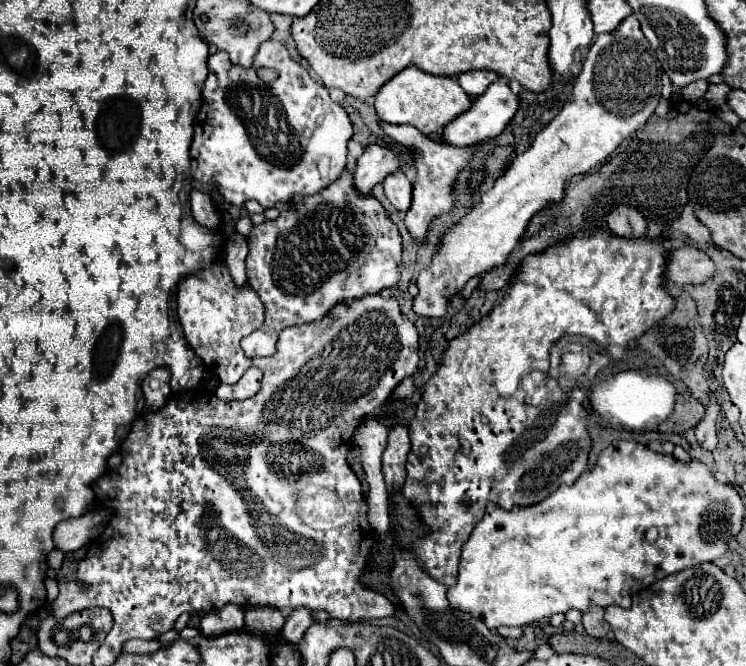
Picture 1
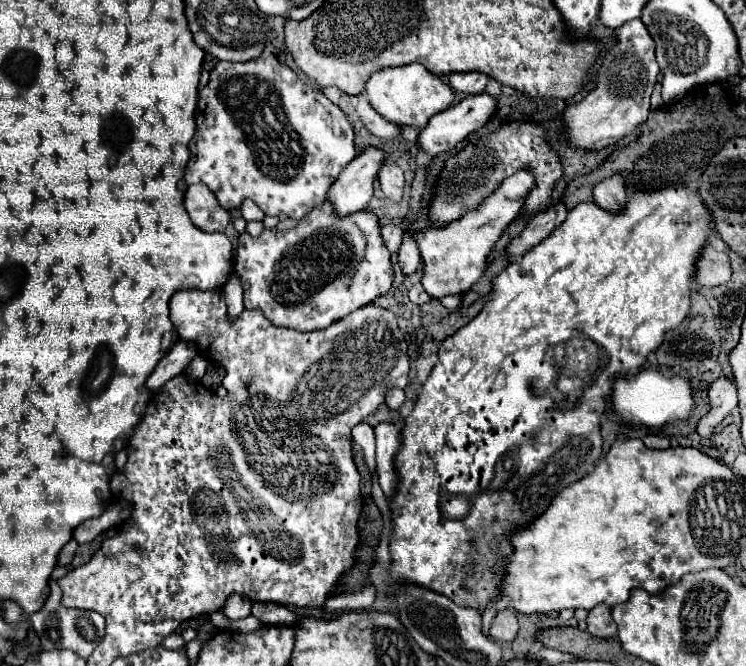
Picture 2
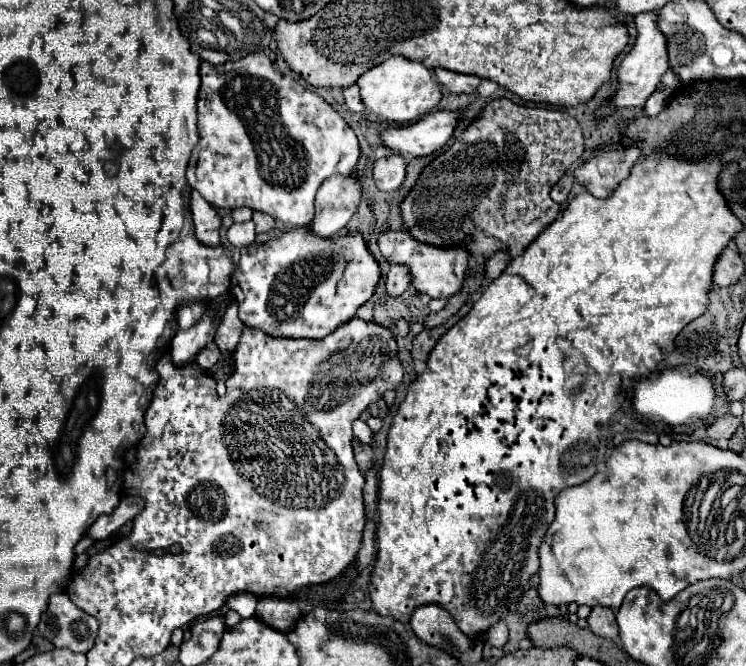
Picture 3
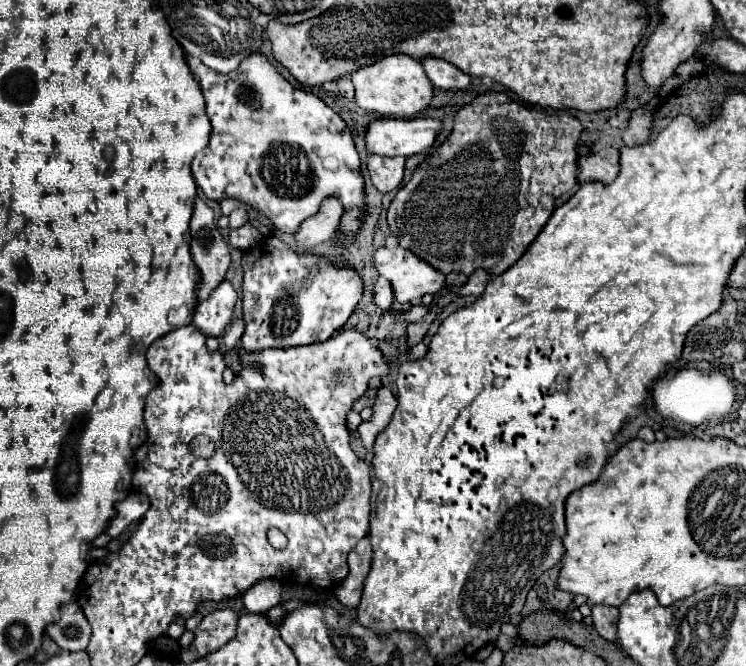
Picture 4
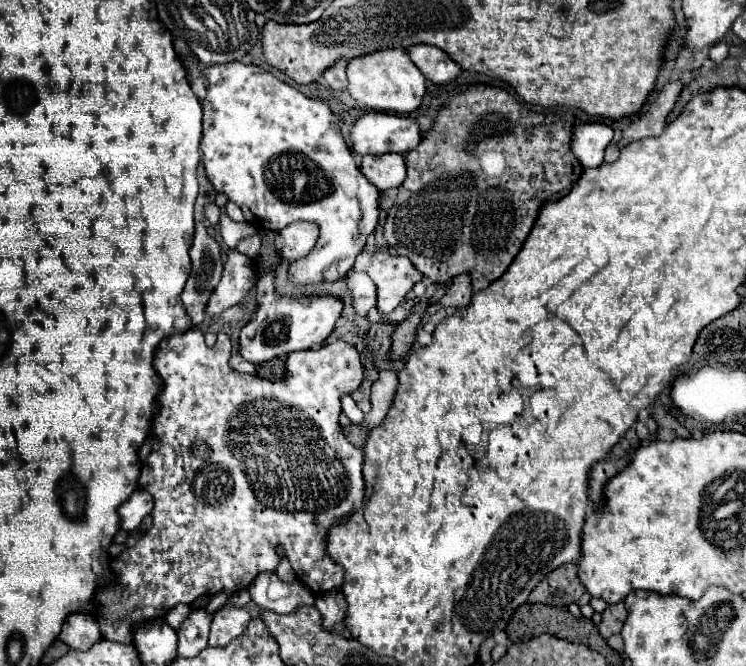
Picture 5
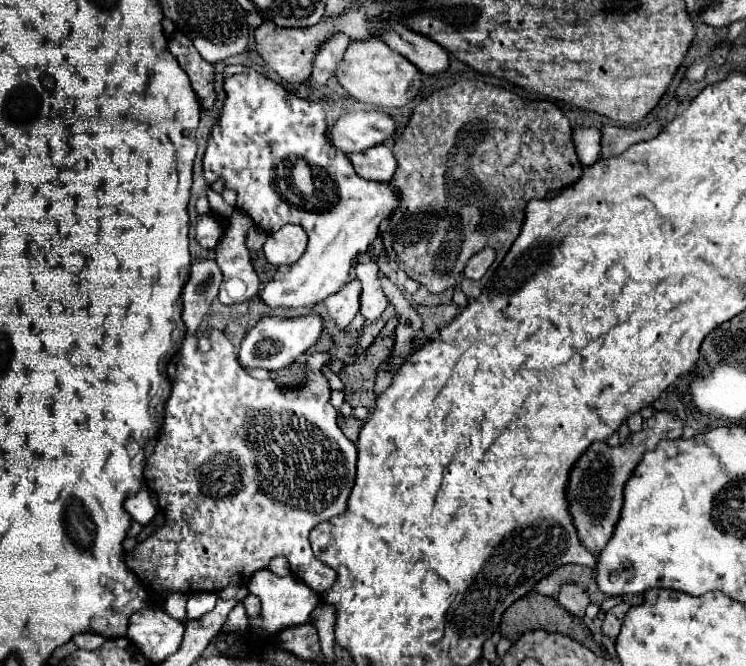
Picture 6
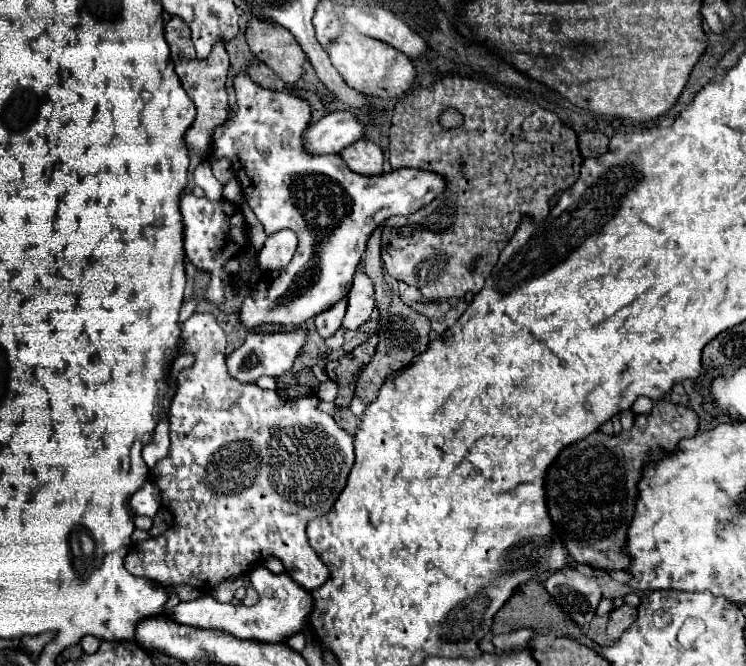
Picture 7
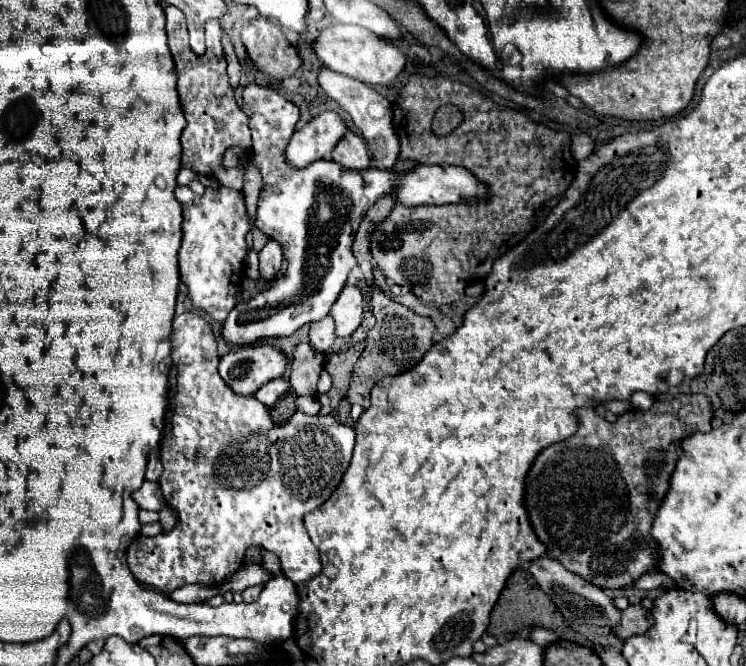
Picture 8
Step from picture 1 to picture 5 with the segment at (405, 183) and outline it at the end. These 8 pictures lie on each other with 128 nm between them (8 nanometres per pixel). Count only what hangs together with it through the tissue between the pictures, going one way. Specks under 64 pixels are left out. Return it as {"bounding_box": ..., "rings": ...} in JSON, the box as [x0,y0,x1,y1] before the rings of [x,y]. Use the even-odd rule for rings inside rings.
{"bounding_box":[360,154,406,190],"rings":[[[382,154],[382,156],[362,156],[360,160],[362,174],[378,188],[388,190],[396,188],[406,178],[404,158],[400,154]]]}

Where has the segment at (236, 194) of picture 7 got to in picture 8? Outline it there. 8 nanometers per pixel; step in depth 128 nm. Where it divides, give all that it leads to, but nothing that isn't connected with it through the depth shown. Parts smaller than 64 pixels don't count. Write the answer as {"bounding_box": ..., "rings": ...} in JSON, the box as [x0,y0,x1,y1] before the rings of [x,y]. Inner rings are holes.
{"bounding_box":[164,6,250,190],"rings":[[[164,6],[166,14],[166,36],[168,46],[176,64],[178,74],[178,96],[182,104],[182,112],[186,118],[186,128],[182,130],[182,168],[188,168],[196,174],[210,176],[218,180],[222,186],[230,186],[232,190],[240,190],[244,184],[244,170],[242,168],[226,168],[222,166],[224,152],[230,146],[250,146],[250,128],[246,114],[234,100],[234,92],[228,84],[226,76],[226,60],[224,50],[220,44],[220,22],[208,20],[204,24],[206,32],[206,52],[202,56],[194,54],[188,44],[188,30],[184,16],[174,6]]]}

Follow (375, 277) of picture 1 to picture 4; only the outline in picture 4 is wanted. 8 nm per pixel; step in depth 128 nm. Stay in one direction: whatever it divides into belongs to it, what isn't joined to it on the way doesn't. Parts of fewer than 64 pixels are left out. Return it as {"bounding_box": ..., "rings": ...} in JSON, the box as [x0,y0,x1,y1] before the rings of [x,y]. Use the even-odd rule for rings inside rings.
{"bounding_box":[240,236,362,354],"rings":[[[276,236],[256,244],[242,258],[244,266],[244,322],[246,330],[240,338],[240,348],[248,354],[260,352],[266,348],[290,348],[290,346],[306,346],[314,342],[324,342],[334,336],[348,316],[354,312],[360,296],[362,296],[362,280],[348,266],[336,266],[326,260],[318,260],[316,256],[298,256],[294,254],[282,240]]]}

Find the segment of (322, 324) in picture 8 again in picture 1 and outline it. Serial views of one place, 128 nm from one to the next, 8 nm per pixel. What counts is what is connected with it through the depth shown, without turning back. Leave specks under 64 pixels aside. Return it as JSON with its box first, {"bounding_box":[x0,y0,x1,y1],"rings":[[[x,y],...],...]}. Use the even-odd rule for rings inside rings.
{"bounding_box":[380,122,472,242],"rings":[[[380,122],[380,128],[384,130],[384,134],[400,144],[400,146],[406,146],[414,152],[414,166],[416,166],[416,182],[412,184],[412,206],[408,208],[406,212],[406,218],[404,218],[404,224],[412,236],[414,242],[422,242],[426,232],[428,232],[428,224],[434,216],[450,210],[454,206],[454,196],[452,196],[452,182],[456,178],[456,172],[466,168],[470,158],[472,158],[472,152],[470,150],[464,150],[464,148],[454,148],[454,146],[448,146],[448,144],[438,144],[436,140],[424,136],[422,132],[418,132],[418,128],[410,126],[410,124],[384,124]]]}

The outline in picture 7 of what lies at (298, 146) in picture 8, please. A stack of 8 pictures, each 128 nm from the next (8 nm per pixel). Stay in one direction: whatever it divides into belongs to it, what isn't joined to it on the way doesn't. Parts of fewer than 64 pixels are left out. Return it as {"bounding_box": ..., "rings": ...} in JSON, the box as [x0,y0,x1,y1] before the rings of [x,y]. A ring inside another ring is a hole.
{"bounding_box":[304,110,364,154],"rings":[[[336,110],[306,128],[304,148],[310,154],[338,154],[362,136],[364,126],[354,118],[354,114],[350,110]]]}

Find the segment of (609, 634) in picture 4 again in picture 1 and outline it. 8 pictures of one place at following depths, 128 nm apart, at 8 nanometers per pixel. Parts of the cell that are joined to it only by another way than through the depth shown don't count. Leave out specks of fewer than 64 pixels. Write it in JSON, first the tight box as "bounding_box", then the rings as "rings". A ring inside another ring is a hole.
{"bounding_box":[582,606,610,638],"rings":[[[598,606],[584,612],[582,624],[584,624],[584,630],[594,638],[606,638],[610,632],[610,624],[606,624],[604,620],[604,608],[598,608]]]}

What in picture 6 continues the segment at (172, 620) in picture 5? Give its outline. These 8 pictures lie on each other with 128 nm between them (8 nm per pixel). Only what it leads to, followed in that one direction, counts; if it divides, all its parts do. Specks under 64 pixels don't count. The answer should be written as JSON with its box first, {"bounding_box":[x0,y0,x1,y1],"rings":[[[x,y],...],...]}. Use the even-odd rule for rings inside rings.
{"bounding_box":[166,592,188,620],"rings":[[[170,592],[168,598],[166,598],[166,612],[172,614],[176,620],[186,620],[186,600],[188,600],[188,594],[184,592]]]}

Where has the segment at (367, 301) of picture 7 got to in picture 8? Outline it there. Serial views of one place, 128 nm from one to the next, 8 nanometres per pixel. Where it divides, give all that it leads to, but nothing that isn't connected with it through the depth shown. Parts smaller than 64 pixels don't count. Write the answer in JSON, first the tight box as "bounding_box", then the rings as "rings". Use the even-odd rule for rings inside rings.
{"bounding_box":[330,286,364,338],"rings":[[[346,286],[338,300],[334,302],[334,308],[330,308],[330,316],[336,320],[336,336],[338,338],[350,338],[352,332],[360,326],[364,312],[364,298],[362,292],[356,286]]]}

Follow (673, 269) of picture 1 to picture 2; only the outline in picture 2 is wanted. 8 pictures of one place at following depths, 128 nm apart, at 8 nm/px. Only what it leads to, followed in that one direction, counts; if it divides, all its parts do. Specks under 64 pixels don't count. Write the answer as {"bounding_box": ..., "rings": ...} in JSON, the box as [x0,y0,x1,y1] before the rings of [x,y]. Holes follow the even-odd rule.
{"bounding_box":[696,246,730,286],"rings":[[[706,246],[698,264],[696,264],[696,282],[702,286],[722,286],[730,280],[730,256],[726,252],[718,252],[712,246]]]}

